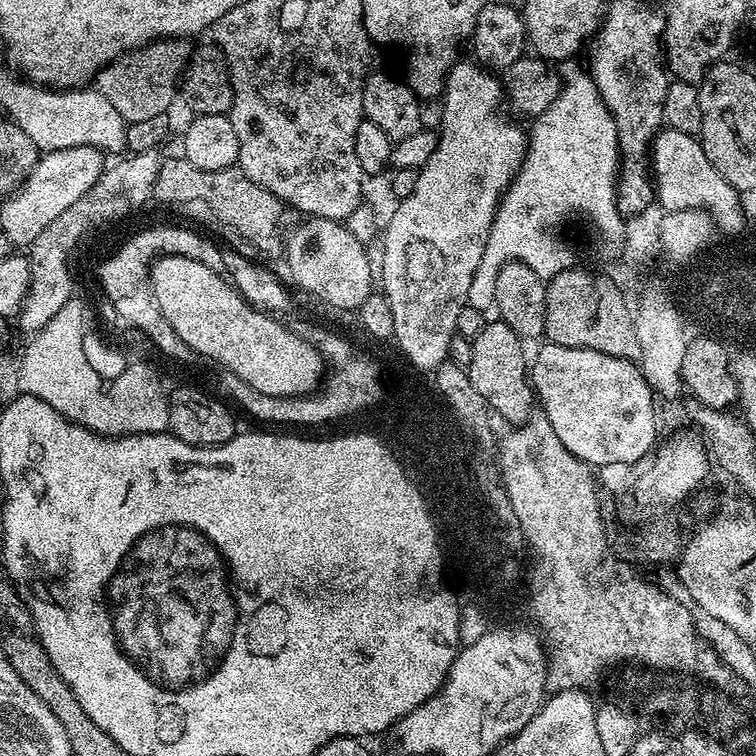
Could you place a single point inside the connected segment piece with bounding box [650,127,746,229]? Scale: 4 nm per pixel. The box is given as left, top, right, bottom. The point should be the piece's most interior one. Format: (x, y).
(683, 176)

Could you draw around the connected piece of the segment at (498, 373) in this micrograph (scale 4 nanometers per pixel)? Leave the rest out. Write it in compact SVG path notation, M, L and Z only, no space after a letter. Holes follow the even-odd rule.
M503 320L485 323L481 332L471 339L472 353L467 366L470 382L485 399L487 407L504 420L520 422L533 411L534 389L530 383L530 368L524 364L524 348L521 337ZM533 404L533 408L532 408Z

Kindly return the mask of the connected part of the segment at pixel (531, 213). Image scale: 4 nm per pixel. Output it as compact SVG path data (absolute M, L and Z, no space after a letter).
M575 59L561 60L558 75L562 85L560 93L549 108L531 121L532 132L526 136L526 151L520 169L511 184L504 189L500 205L496 208L490 234L486 238L486 250L482 250L482 262L474 270L474 282L470 282L467 305L487 313L496 302L496 279L498 270L512 260L521 260L541 278L556 276L573 263L572 252L564 240L556 237L555 228L567 222L571 216L585 212L592 220L610 220L616 215L614 197L617 195L618 169L621 167L619 142L616 138L615 119L603 102L595 82L586 71L585 65L576 64Z

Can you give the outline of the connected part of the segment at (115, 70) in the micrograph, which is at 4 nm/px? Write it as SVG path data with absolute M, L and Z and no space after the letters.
M184 38L153 40L142 48L126 52L96 73L94 87L128 124L165 115L172 99L175 96L177 99L188 58L194 51L193 45L188 44L191 43Z

